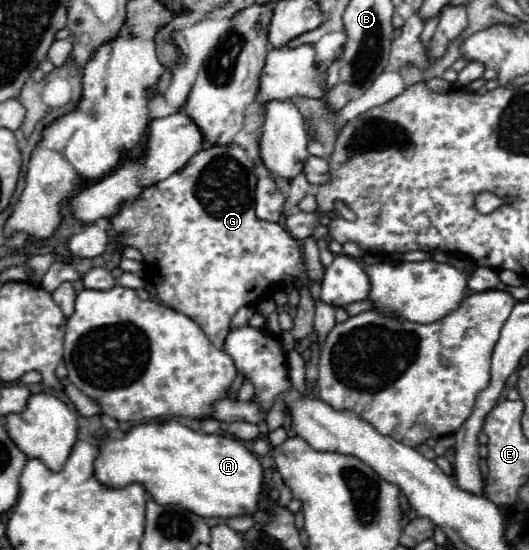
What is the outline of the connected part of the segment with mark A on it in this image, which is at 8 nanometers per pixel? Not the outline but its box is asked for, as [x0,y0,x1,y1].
[96,420,264,518]

